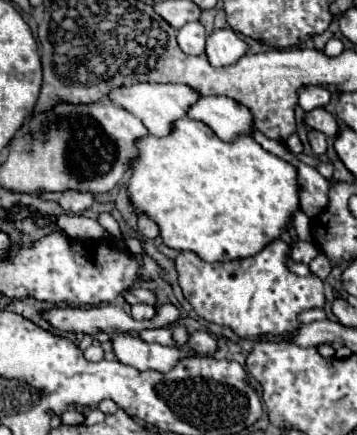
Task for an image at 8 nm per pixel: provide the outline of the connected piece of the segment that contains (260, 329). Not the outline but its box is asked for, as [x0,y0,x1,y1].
[176,239,324,339]

